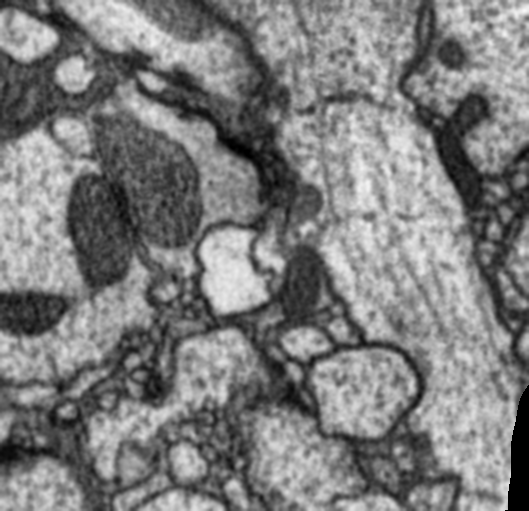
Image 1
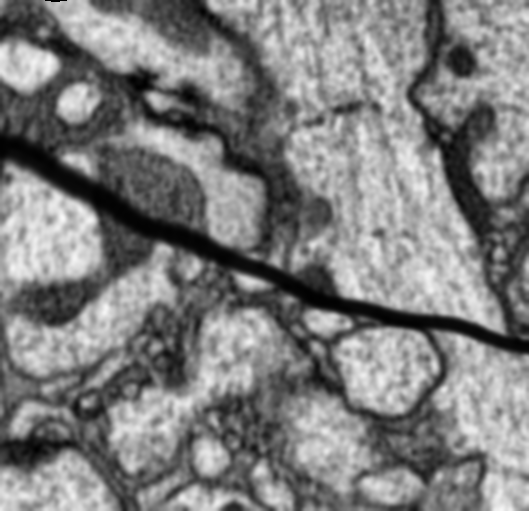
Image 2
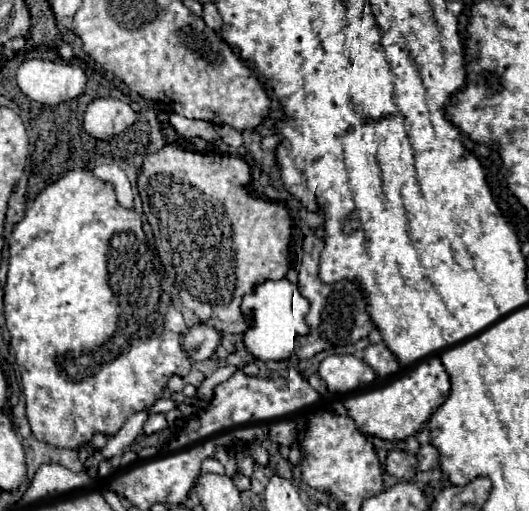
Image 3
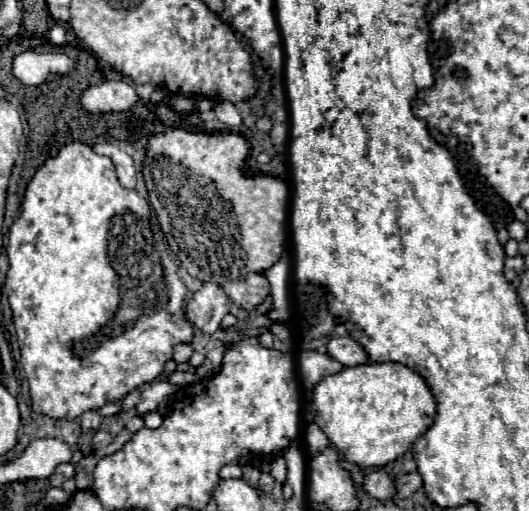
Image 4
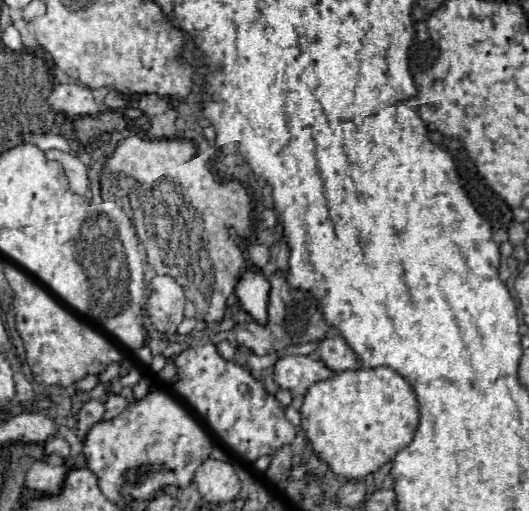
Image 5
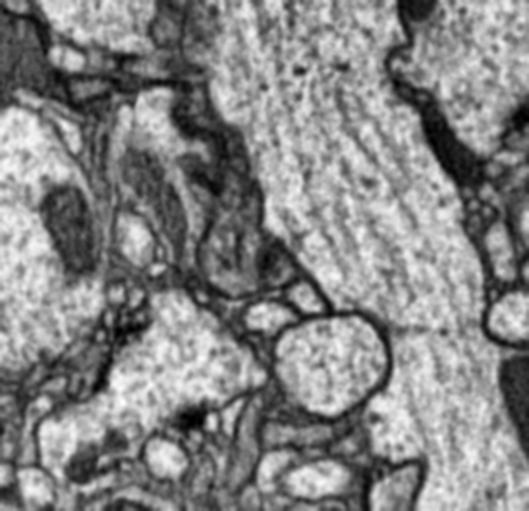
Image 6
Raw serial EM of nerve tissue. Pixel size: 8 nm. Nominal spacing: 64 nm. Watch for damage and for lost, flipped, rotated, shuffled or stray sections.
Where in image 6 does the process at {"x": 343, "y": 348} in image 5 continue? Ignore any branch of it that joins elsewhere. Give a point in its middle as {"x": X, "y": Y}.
{"x": 302, "y": 294}

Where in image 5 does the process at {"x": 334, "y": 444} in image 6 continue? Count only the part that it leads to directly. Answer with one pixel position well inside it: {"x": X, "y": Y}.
{"x": 377, "y": 504}

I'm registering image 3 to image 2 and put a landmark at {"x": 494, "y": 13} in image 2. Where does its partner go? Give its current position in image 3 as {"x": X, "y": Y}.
{"x": 523, "y": 34}

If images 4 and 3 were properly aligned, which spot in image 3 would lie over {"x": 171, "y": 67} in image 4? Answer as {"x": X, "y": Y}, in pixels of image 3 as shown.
{"x": 172, "y": 84}

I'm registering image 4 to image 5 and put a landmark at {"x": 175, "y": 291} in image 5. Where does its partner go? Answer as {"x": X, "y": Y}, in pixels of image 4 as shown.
{"x": 211, "y": 287}

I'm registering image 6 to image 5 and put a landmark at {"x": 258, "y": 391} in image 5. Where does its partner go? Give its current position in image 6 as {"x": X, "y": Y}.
{"x": 231, "y": 334}

